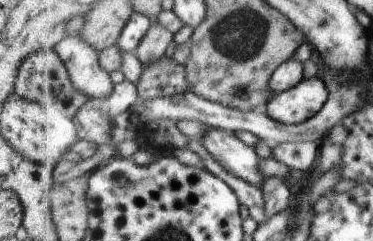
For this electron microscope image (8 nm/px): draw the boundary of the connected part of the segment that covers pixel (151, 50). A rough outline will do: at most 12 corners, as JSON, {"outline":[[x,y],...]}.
{"outline":[[160,21],[136,54],[143,67],[171,53],[174,33]]}

